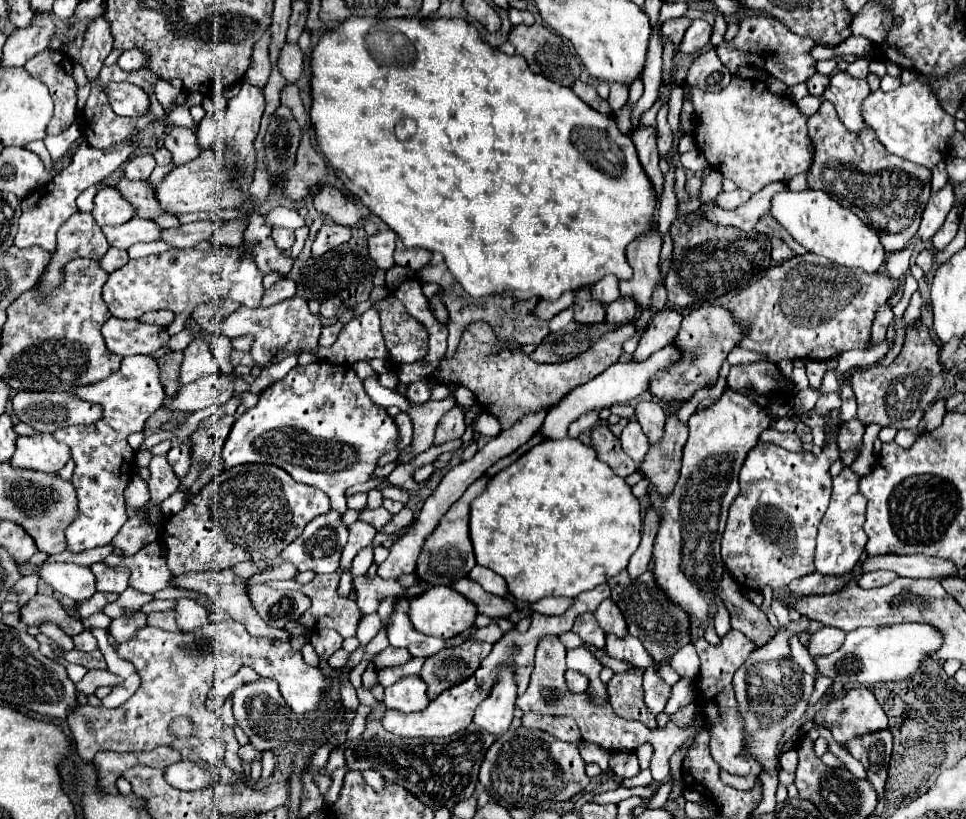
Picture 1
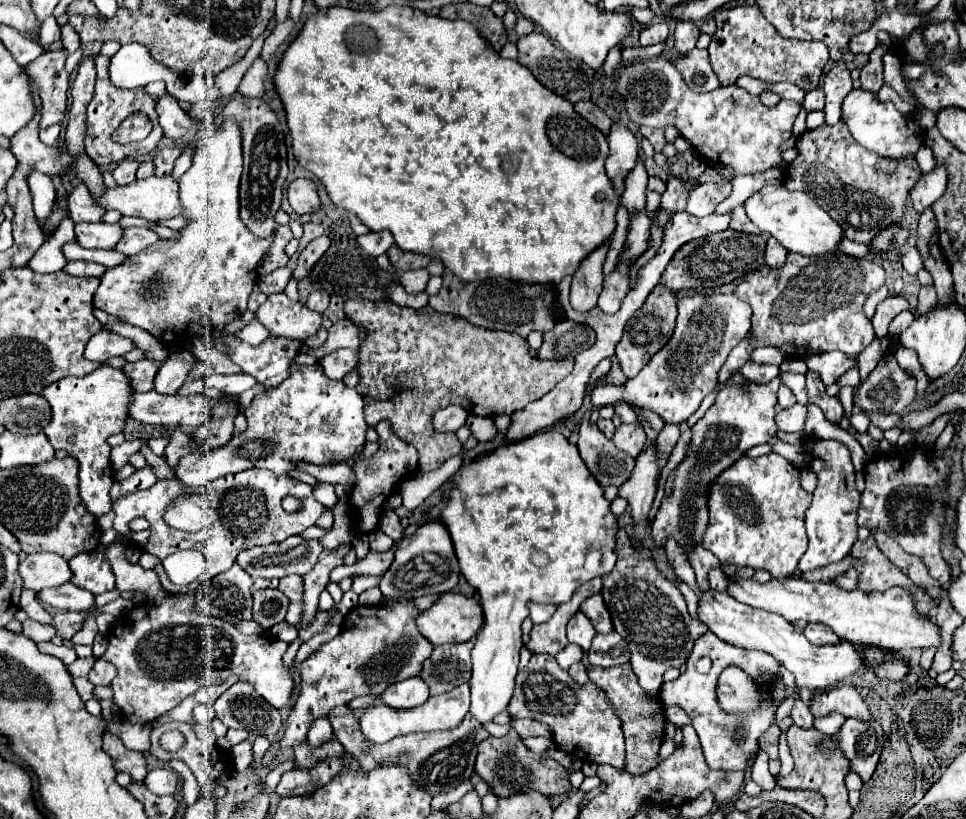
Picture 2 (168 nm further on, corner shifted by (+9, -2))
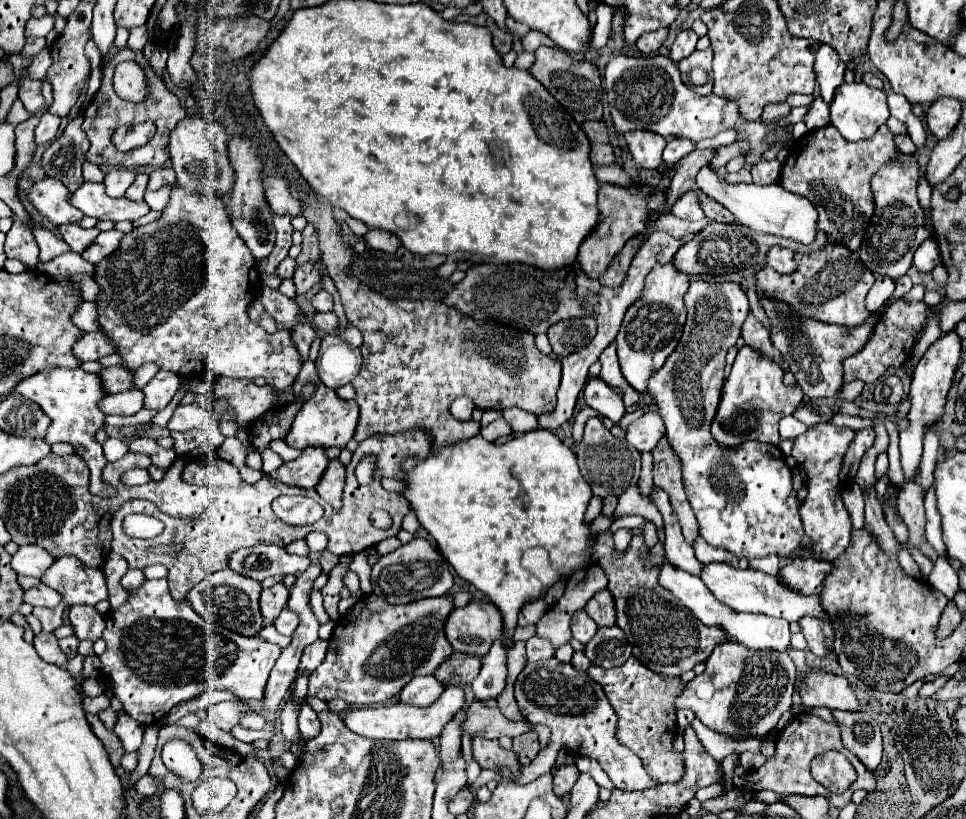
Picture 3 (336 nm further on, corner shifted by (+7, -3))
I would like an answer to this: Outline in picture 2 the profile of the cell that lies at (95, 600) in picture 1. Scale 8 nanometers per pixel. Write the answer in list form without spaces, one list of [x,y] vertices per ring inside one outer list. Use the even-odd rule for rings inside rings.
[[[73,583],[41,591],[37,597],[57,611],[89,611],[95,607],[95,595]]]

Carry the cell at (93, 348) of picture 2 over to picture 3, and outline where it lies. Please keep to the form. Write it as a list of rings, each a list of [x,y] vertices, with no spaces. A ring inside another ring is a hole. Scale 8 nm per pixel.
[[[87,332],[87,334],[83,334],[79,338],[79,342],[75,342],[73,352],[75,352],[77,360],[81,360],[81,362],[99,360],[99,358],[103,358],[103,356],[113,352],[113,344],[101,332]]]

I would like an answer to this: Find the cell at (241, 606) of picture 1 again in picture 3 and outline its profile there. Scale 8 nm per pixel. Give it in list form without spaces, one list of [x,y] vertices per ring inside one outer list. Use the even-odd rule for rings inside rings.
[[[223,568],[207,576],[199,584],[195,584],[195,588],[191,588],[185,600],[203,620],[239,632],[241,636],[257,636],[259,630],[263,628],[263,616],[259,612],[259,594],[261,594],[261,582],[239,576],[231,568]]]

